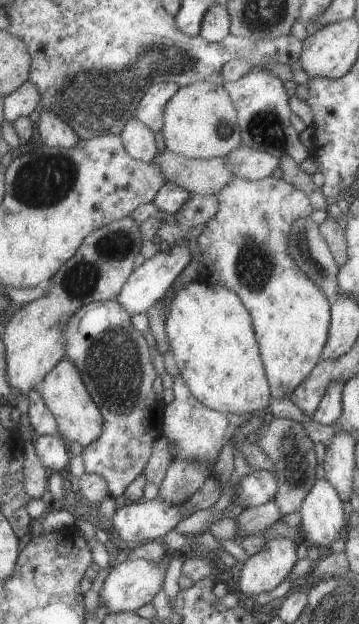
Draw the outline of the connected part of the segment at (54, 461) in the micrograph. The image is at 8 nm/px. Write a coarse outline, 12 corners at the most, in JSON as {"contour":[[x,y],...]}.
{"contour":[[60,434],[37,436],[33,445],[52,473],[66,472],[72,455]]}

